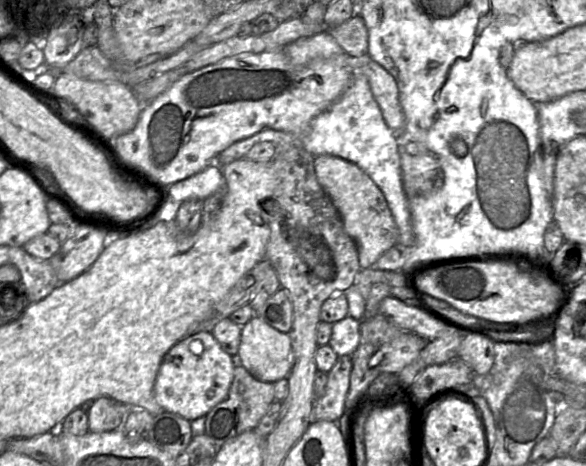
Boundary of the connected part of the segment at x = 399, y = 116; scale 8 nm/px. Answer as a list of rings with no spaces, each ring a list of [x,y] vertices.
[[[368,55],[357,59],[360,59],[359,70],[366,75],[369,81],[372,94],[382,112],[385,123],[393,132],[399,133],[404,127],[405,117],[394,78]]]

